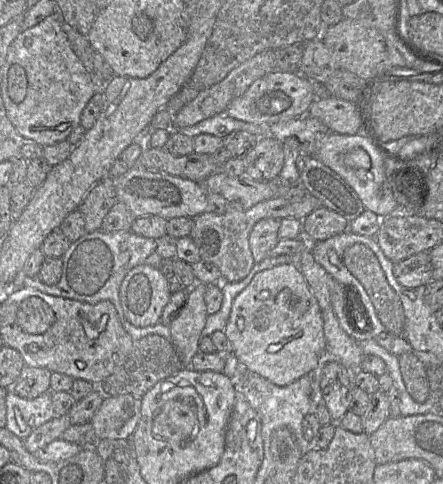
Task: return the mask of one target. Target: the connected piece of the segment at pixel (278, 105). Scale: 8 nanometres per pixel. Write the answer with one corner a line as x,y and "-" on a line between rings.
274,71
255,80
239,97
233,99
222,112
229,117
259,125
303,117
315,100
310,80
299,72

